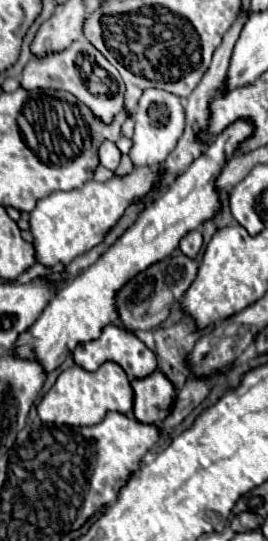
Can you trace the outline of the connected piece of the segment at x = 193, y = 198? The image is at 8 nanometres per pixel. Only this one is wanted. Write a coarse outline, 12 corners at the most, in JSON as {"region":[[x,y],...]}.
{"region":[[232,122],[16,342],[50,372],[116,322],[116,292],[220,212]]}

